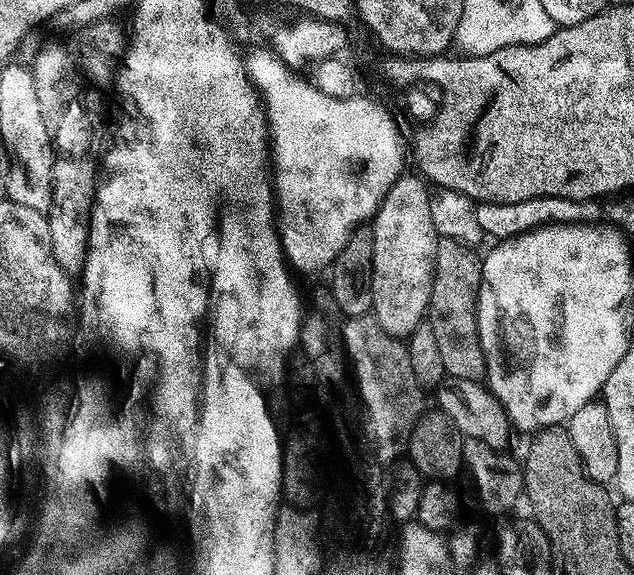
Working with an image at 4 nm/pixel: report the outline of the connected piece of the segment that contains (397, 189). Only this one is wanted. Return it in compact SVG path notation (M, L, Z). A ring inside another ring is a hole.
M401 175L394 184L386 191L384 198L380 200L380 205L376 209L375 217L371 218L370 228L372 231L372 313L376 318L376 322L380 324L392 337L401 339L407 338L409 333L414 331L414 327L422 320L425 320L428 312L428 300L430 299L430 287L432 286L432 272L434 271L434 263L436 262L436 242L438 234L434 227L434 219L430 219L430 203L433 194L428 193L429 186L425 184L419 176L408 177L409 175Z

